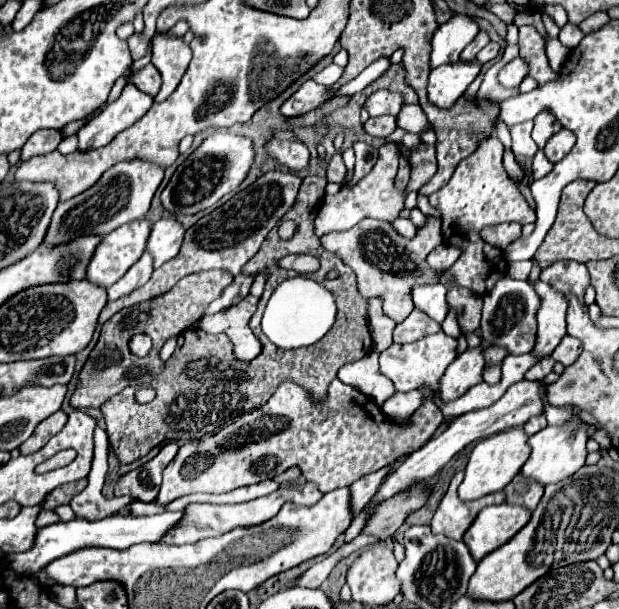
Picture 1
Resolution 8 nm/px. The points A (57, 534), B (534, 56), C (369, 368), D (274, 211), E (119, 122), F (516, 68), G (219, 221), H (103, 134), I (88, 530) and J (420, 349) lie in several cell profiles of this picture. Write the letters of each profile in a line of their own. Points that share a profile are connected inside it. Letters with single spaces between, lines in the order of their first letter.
A I
B
C
D G
E H
F
J

